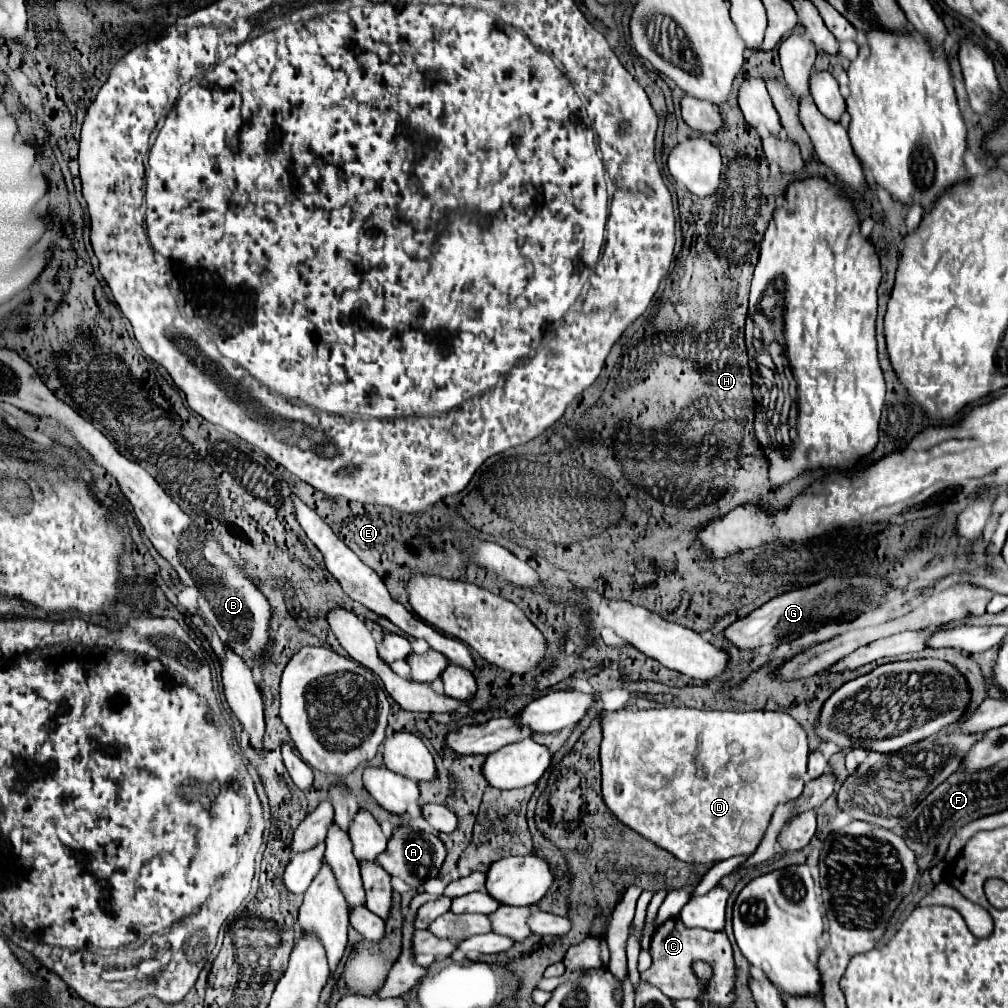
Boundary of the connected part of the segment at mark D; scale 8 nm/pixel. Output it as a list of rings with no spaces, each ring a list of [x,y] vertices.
[[[621,708],[615,712],[599,712],[603,742],[601,742],[601,766],[603,766],[603,800],[609,810],[619,816],[627,826],[631,826],[641,836],[649,838],[663,850],[671,852],[675,858],[689,864],[717,864],[725,858],[739,854],[753,854],[769,826],[773,810],[781,802],[799,798],[803,790],[803,780],[807,772],[807,732],[805,728],[785,712],[707,712],[695,708],[653,708],[653,710],[631,710]]]

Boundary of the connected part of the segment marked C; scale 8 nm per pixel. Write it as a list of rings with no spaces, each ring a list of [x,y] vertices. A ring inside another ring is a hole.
[[[679,917],[668,919],[661,924],[651,940],[651,958],[653,964],[649,970],[645,970],[641,976],[645,982],[655,984],[665,996],[669,998],[701,998],[703,988],[699,986],[691,964],[695,960],[705,960],[713,966],[713,978],[707,986],[707,1000],[709,1004],[717,1006],[729,1006],[733,1002],[733,982],[735,982],[735,964],[733,964],[733,950],[731,942],[725,932],[711,932],[703,928],[685,928]]]

